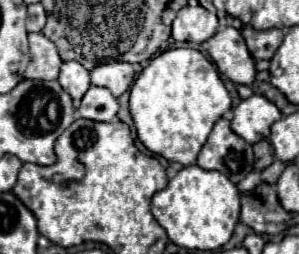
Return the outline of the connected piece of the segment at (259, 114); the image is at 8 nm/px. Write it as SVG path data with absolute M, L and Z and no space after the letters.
M253 95L233 109L231 129L247 143L257 143L269 137L269 127L277 119L281 119L279 109L265 97Z

